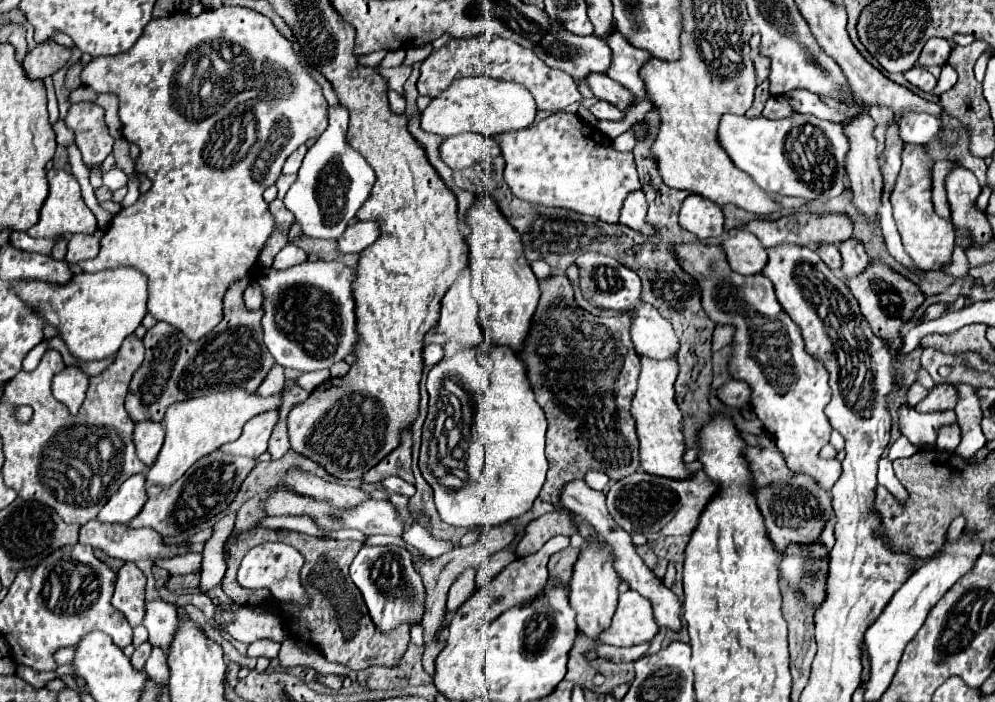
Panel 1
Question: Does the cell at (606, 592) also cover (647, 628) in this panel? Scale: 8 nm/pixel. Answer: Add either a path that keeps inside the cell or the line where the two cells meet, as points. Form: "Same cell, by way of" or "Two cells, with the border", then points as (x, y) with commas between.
Two cells, with the border (595, 641), (595, 639), (597, 639), (597, 637), (611, 624), (611, 619), (613, 618), (613, 615), (615, 614), (617, 608), (619, 594)

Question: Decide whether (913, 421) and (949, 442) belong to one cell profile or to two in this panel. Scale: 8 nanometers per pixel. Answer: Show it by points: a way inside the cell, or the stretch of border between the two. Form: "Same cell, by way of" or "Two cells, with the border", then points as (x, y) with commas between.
Two cells, with the border (934, 447), (937, 442), (937, 433), (942, 428), (945, 428), (945, 425), (954, 425), (955, 423), (957, 423)

